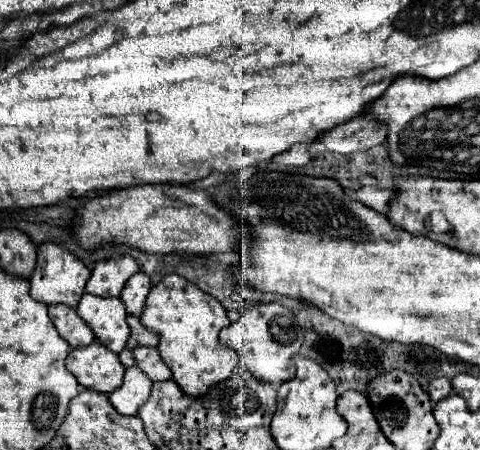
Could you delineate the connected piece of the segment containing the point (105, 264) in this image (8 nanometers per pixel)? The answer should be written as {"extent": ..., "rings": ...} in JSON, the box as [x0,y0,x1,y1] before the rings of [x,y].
{"extent":[85,255,139,297],"rings":[[[121,255],[119,259],[101,259],[95,263],[85,291],[99,297],[119,297],[127,279],[137,271],[139,265],[129,255]]]}

